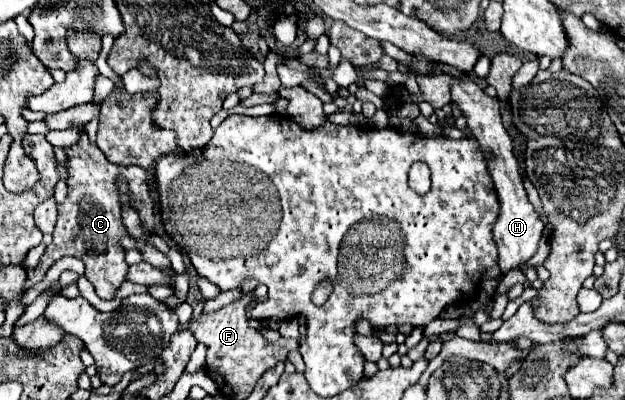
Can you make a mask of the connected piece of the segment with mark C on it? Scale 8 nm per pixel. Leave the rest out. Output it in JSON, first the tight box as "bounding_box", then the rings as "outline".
{"bounding_box":[27,132,157,300],"outline":[[[81,132],[79,140],[65,148],[67,154],[67,170],[69,170],[69,194],[65,202],[57,204],[59,216],[55,222],[53,230],[53,242],[47,246],[45,254],[41,256],[37,268],[27,270],[27,290],[33,288],[37,282],[41,282],[47,274],[47,270],[63,256],[73,256],[79,258],[85,264],[87,270],[87,280],[95,286],[95,292],[103,300],[111,300],[115,290],[125,282],[125,272],[127,272],[127,262],[125,262],[125,250],[119,246],[119,238],[125,236],[125,228],[121,228],[121,206],[119,206],[119,192],[115,178],[121,174],[129,182],[129,190],[133,194],[133,202],[137,204],[141,222],[145,224],[145,230],[153,232],[157,214],[153,210],[153,198],[149,192],[149,182],[147,182],[147,172],[139,166],[131,168],[121,168],[117,164],[111,164],[105,154],[89,142],[87,134]]]}

